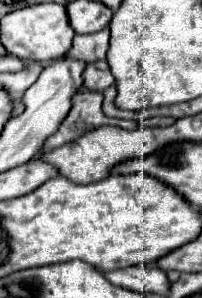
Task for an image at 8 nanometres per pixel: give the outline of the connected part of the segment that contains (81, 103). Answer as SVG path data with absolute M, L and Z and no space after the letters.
M81 89L73 97L73 107L67 113L67 119L59 125L57 133L53 133L41 147L41 153L53 151L55 147L79 139L83 133L97 129L101 125L117 125L123 129L133 129L133 121L123 121L123 119L113 119L107 117L101 109L103 103L103 93L93 93L87 89Z

